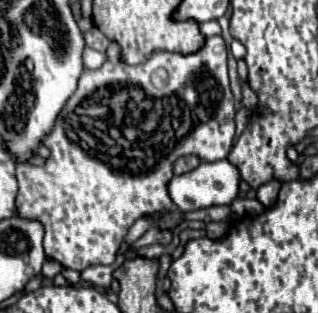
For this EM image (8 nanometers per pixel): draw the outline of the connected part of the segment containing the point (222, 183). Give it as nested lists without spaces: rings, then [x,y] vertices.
[[[228,160],[200,162],[198,168],[186,172],[186,174],[180,174],[180,176],[172,176],[172,180],[168,184],[168,192],[170,192],[172,202],[182,212],[190,212],[190,210],[200,210],[200,208],[208,208],[208,206],[230,204],[238,196],[238,182],[240,182],[240,174],[238,174],[236,166],[232,166]]]

